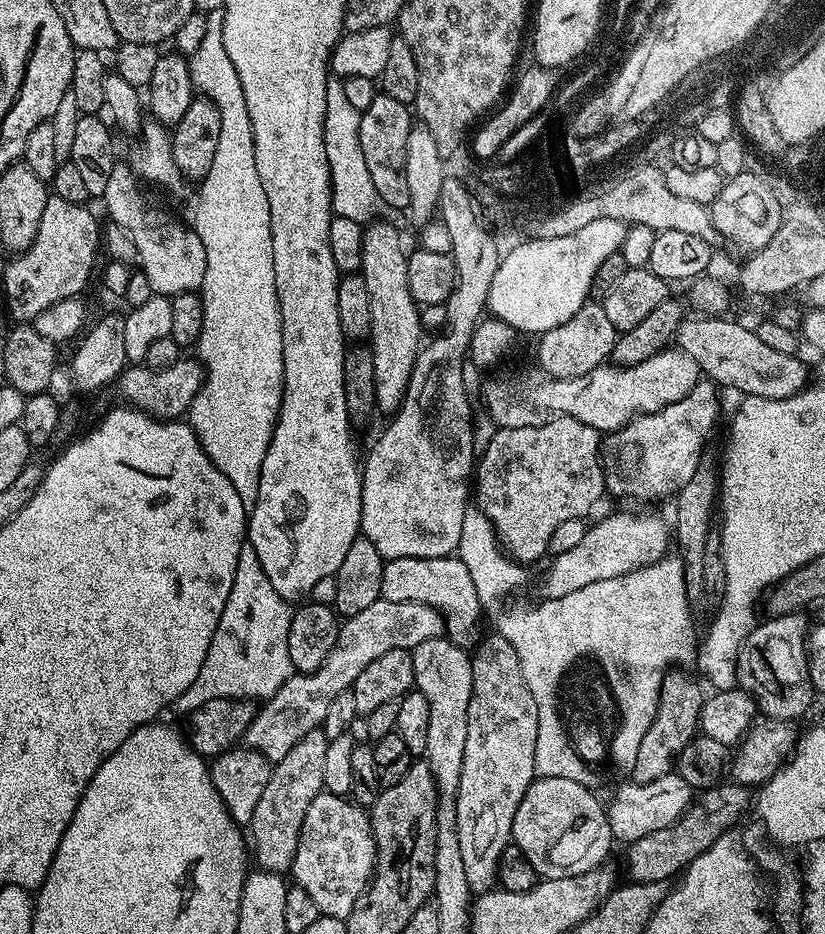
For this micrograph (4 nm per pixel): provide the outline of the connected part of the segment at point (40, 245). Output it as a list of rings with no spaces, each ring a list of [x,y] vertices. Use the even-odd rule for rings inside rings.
[[[49,195],[34,242],[26,251],[13,255],[4,268],[4,300],[13,321],[30,322],[42,310],[54,306],[54,302],[83,293],[96,262],[96,252],[98,256],[102,246],[102,224],[90,209]]]

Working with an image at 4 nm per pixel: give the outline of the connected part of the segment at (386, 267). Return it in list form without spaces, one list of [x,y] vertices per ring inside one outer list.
[[[372,222],[363,229],[361,242],[361,262],[358,275],[366,282],[370,294],[370,318],[372,335],[370,347],[374,358],[375,407],[385,414],[400,409],[400,403],[410,382],[410,374],[416,365],[416,359],[422,347],[420,340],[421,305],[410,294],[408,278],[409,253],[404,252],[400,241],[400,232],[392,224]]]

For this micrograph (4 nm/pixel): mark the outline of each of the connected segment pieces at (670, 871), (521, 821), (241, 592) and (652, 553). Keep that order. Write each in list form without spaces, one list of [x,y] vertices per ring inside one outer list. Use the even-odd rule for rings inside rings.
[[[724,783],[703,789],[687,810],[673,824],[666,826],[666,830],[654,830],[654,834],[646,834],[646,838],[638,838],[627,845],[628,872],[632,875],[629,877],[635,883],[668,882],[679,877],[688,863],[705,852],[727,828],[735,828],[741,823],[744,811],[747,808],[749,811],[753,803],[753,789],[746,784]]]
[[[570,778],[533,780],[526,790],[518,810],[514,810],[511,843],[526,854],[526,862],[534,866],[537,877],[548,879],[570,878],[586,874],[605,863],[608,851],[614,845],[605,805],[600,804],[593,789]]]
[[[247,542],[241,544],[234,586],[230,586],[230,598],[226,598],[226,606],[222,606],[222,618],[218,618],[214,638],[210,638],[206,662],[202,662],[198,678],[190,682],[190,690],[177,698],[175,711],[191,714],[202,702],[219,696],[255,698],[260,702],[273,696],[294,674],[288,641],[292,613],[289,601],[284,600],[270,584],[270,578],[266,578],[254,546]]]
[[[616,512],[613,516],[604,516],[597,524],[589,523],[585,527],[582,538],[574,547],[549,559],[548,569],[540,576],[541,597],[557,600],[566,594],[572,594],[574,590],[580,590],[582,586],[590,586],[590,582],[598,582],[632,572],[635,568],[641,568],[643,564],[661,559],[669,551],[668,542],[670,546],[669,525],[667,528],[656,516],[635,516],[632,512]]]

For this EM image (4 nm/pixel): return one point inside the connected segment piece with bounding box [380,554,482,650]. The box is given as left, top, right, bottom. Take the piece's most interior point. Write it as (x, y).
(445, 583)

